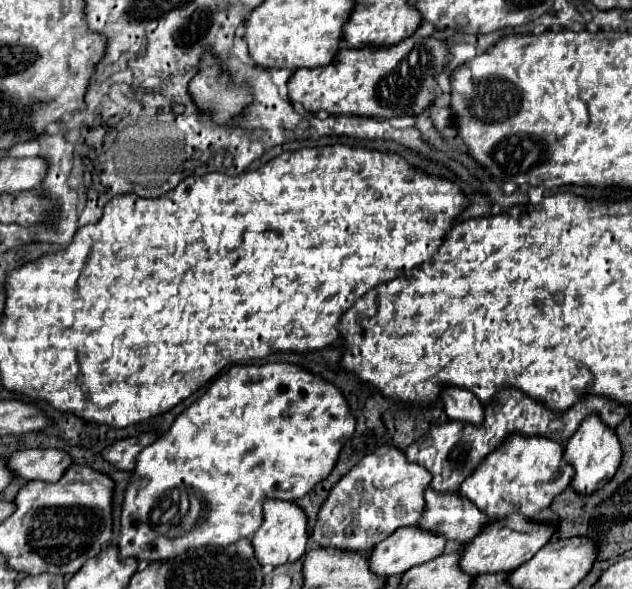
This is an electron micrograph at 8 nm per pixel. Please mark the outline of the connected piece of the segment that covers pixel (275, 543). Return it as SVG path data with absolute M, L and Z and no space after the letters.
M266 500L262 526L252 536L252 546L258 562L262 566L282 566L288 562L296 562L306 552L306 544L308 544L308 526L304 512L294 502Z

